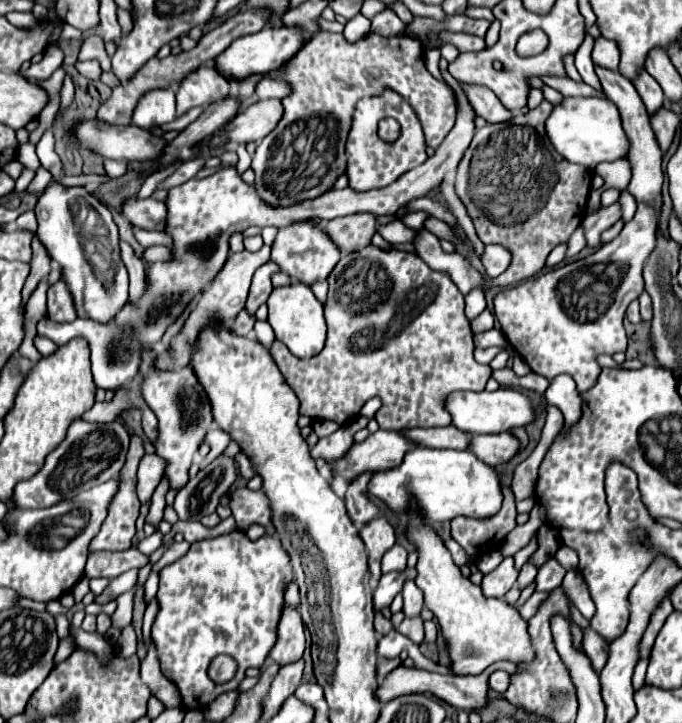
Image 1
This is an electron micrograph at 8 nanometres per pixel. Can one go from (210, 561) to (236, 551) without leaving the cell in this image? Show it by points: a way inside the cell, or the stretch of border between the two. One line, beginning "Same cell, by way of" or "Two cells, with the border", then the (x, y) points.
Same cell, by way of (223, 559)

